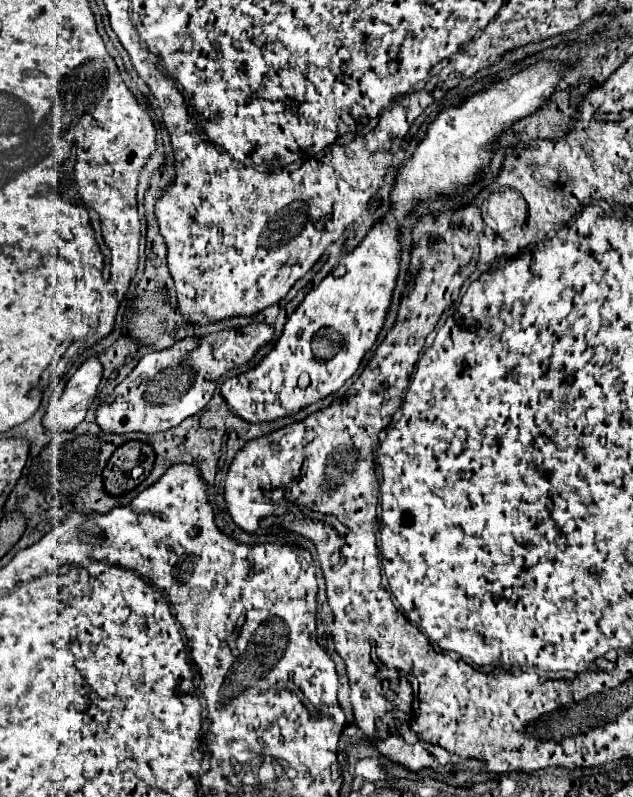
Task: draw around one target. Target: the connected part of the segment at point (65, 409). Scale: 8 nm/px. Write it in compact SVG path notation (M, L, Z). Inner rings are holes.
M97 356L87 358L81 368L71 376L71 380L65 386L65 392L61 394L59 400L53 400L51 406L47 406L46 413L43 417L43 422L47 428L55 430L55 432L71 432L73 428L77 428L77 424L83 422L87 408L93 404L95 396L97 396L97 388L101 384L103 378L103 364L99 362Z

